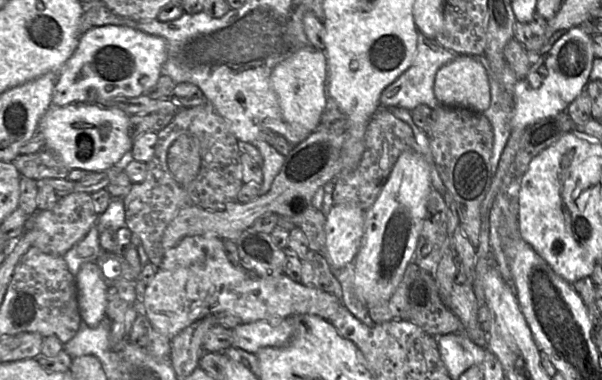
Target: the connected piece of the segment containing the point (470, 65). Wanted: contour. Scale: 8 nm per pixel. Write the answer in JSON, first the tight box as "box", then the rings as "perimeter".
{"box":[434,55,490,112],"perimeter":[[[458,55],[436,73],[434,94],[441,105],[484,112],[490,105],[488,75],[481,58]]]}

